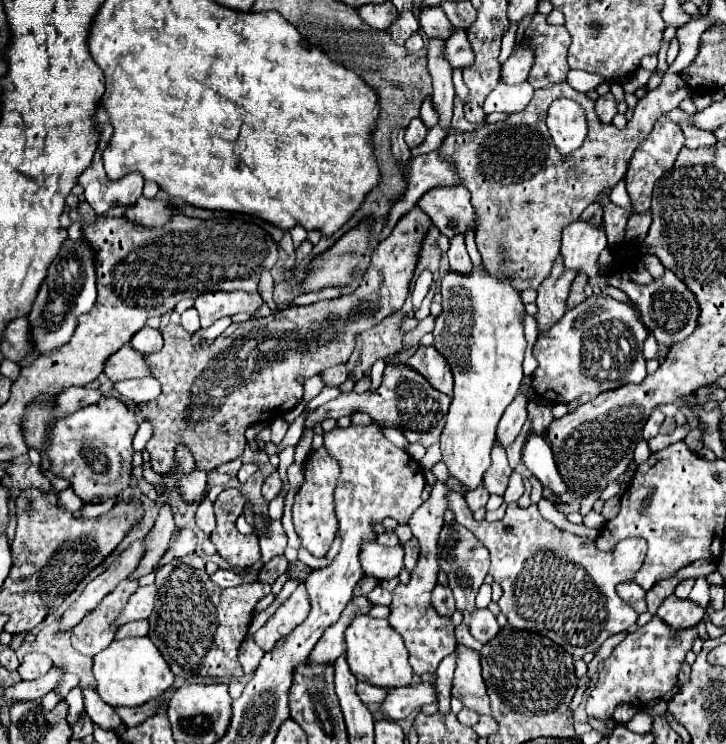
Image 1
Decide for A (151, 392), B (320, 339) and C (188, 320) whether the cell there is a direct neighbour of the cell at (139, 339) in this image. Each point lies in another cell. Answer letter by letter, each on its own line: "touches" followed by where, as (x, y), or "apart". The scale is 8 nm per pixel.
A: apart
B: touches (161, 347)
C: apart

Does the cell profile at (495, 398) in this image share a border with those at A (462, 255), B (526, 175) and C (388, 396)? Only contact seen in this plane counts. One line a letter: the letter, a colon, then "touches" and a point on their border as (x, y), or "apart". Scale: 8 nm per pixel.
A: touches (462, 272)
B: touches (501, 277)
C: touches (445, 419)

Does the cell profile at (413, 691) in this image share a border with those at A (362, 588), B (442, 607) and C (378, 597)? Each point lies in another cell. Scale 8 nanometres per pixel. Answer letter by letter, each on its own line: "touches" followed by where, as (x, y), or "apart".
A: apart
B: apart
C: apart

